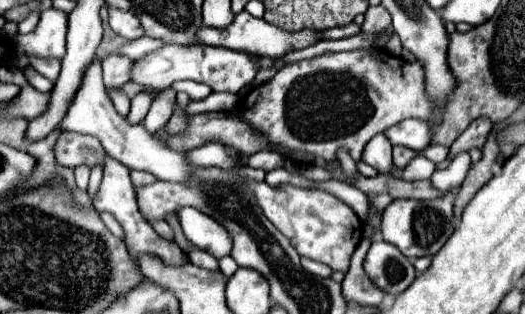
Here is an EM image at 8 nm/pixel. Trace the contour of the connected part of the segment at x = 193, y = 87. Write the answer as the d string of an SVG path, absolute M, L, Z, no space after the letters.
M177 81L177 83L173 83L171 85L175 91L185 91L191 99L195 99L195 101L199 101L199 99L205 99L209 93L211 93L211 89L207 87L207 85L201 85L201 83L197 83L197 81Z

